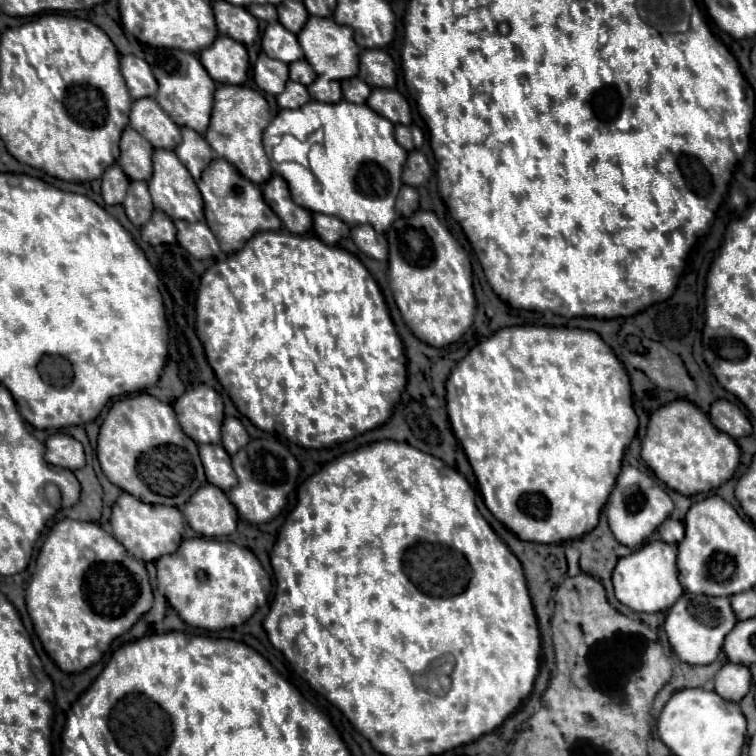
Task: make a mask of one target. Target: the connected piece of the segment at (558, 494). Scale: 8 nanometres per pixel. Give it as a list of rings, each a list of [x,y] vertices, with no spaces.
[[[511,326],[501,328],[493,336],[485,338],[477,346],[469,350],[469,354],[451,370],[447,378],[447,414],[453,428],[455,438],[461,442],[473,472],[477,476],[479,490],[491,514],[509,526],[521,540],[541,542],[541,544],[557,544],[565,540],[581,538],[591,532],[599,522],[601,506],[607,502],[607,496],[613,490],[613,484],[621,472],[621,460],[627,444],[633,440],[637,430],[637,416],[633,408],[631,384],[623,364],[617,360],[613,350],[601,340],[601,336],[593,330],[579,328],[557,328],[557,326]]]

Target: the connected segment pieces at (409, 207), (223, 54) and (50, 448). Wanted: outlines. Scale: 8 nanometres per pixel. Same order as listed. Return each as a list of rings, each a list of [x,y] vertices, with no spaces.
[[[403,186],[397,196],[397,212],[401,216],[413,214],[419,208],[419,194],[413,186]]]
[[[217,36],[215,42],[199,52],[199,60],[215,82],[243,84],[247,78],[249,58],[241,42],[229,36]]]
[[[57,432],[51,434],[45,442],[47,446],[47,462],[55,464],[55,466],[65,466],[69,470],[77,470],[85,466],[85,450],[83,444],[79,440],[75,440],[69,434]]]

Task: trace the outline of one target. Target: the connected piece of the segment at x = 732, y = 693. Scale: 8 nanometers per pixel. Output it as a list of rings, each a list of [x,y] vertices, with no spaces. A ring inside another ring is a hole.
[[[727,662],[715,674],[715,692],[729,702],[739,702],[751,688],[751,672],[747,666]]]

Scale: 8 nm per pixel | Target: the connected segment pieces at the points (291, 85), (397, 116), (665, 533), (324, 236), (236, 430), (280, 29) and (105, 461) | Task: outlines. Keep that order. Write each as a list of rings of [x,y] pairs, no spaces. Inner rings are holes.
[[[289,80],[285,90],[277,96],[277,102],[279,102],[281,108],[299,108],[309,100],[311,100],[311,96],[307,92],[307,86],[293,82],[293,80]]]
[[[373,88],[367,106],[377,114],[389,118],[393,124],[411,124],[407,100],[393,88]]]
[[[667,518],[665,522],[661,522],[661,526],[657,528],[657,532],[659,532],[659,536],[661,536],[667,544],[679,544],[681,538],[683,538],[683,522]]]
[[[313,214],[313,228],[325,244],[337,244],[345,238],[345,222],[329,214]]]
[[[225,418],[223,428],[223,448],[233,456],[241,446],[245,446],[249,442],[249,434],[245,430],[245,426],[241,424],[239,418]]]
[[[279,22],[269,24],[265,28],[265,34],[263,34],[263,52],[269,58],[277,58],[277,60],[281,60],[285,64],[291,64],[291,62],[303,58],[303,50],[301,50],[301,46],[297,42],[297,36],[293,32],[289,32]]]
[[[147,392],[123,398],[109,408],[99,430],[97,458],[115,486],[151,504],[181,506],[205,484],[197,444],[181,430],[173,408]]]

